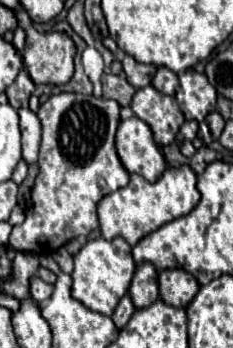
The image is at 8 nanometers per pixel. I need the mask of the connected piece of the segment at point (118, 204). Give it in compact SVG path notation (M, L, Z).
M182 165L178 169L166 169L166 173L156 181L148 183L140 175L130 175L130 183L106 197L98 203L98 221L104 239L124 237L132 247L148 233L156 231L164 223L188 215L200 201L200 193L196 189L196 173Z

